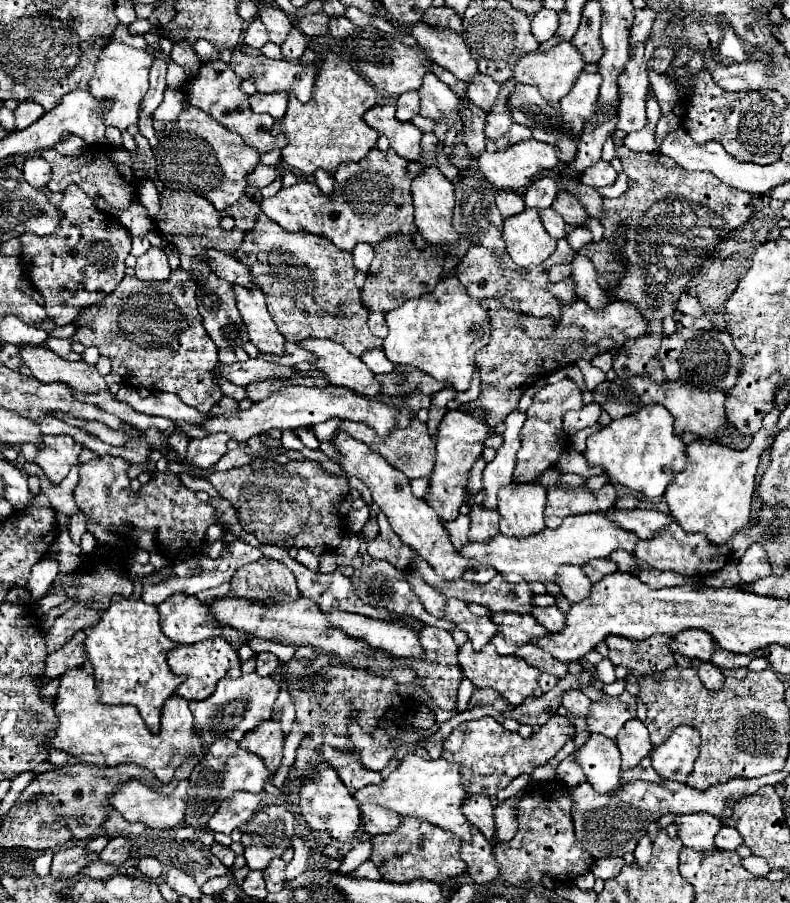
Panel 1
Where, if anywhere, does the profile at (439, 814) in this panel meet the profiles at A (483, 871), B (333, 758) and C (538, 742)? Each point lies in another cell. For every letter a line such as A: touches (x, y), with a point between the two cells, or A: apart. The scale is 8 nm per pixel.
A: touches (471, 836)
B: touches (369, 785)
C: touches (461, 772)

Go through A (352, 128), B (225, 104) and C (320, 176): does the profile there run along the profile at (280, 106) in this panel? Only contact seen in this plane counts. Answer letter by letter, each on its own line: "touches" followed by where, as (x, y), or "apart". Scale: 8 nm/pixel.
A: touches (286, 108)
B: touches (258, 112)
C: apart

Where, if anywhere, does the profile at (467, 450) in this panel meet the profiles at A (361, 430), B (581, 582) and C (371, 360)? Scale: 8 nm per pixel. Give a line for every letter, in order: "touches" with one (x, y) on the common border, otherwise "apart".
A: touches (435, 456)
B: apart
C: apart

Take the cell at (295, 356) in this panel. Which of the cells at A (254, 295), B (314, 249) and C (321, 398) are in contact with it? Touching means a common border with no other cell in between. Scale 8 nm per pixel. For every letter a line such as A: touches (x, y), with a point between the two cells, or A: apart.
A: touches (276, 354)
B: touches (292, 341)
C: apart

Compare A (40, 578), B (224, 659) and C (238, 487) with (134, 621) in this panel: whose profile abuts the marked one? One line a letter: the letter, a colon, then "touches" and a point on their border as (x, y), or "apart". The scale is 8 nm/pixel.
A: apart
B: touches (172, 670)
C: apart

